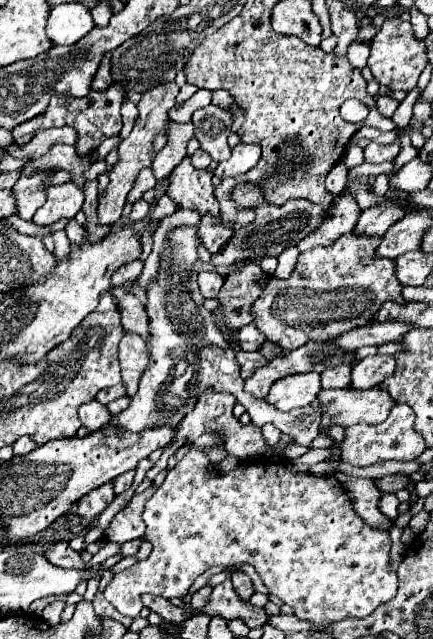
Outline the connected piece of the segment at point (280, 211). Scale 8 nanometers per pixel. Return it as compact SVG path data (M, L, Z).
M247 183L233 191L233 199L243 207L255 207L257 215L251 225L245 225L233 233L233 237L229 239L227 247L223 247L223 251L211 255L211 265L215 265L215 267L233 265L233 263L249 261L249 259L257 261L263 257L279 257L285 251L285 247L297 245L303 237L307 237L311 231L315 231L315 227L319 227L319 223L327 217L327 211L323 211L319 205L315 205L307 199L291 199L291 201L283 203L281 207L267 205L261 201L259 187L247 185Z

